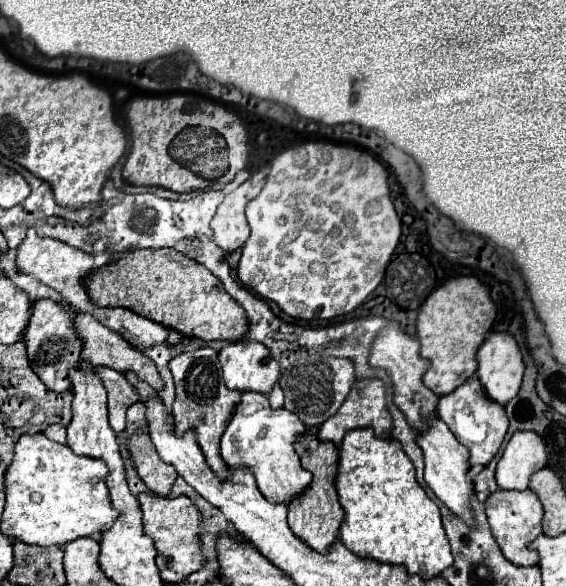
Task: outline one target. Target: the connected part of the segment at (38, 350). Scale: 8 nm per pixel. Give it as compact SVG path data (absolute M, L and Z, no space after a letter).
M40 299L34 303L32 321L28 325L28 331L24 335L24 343L28 349L28 359L32 371L44 381L44 385L50 391L64 391L70 387L68 371L78 365L80 353L82 353L82 339L76 337L74 329L74 311L68 311L62 307L62 303L56 303L52 299Z

